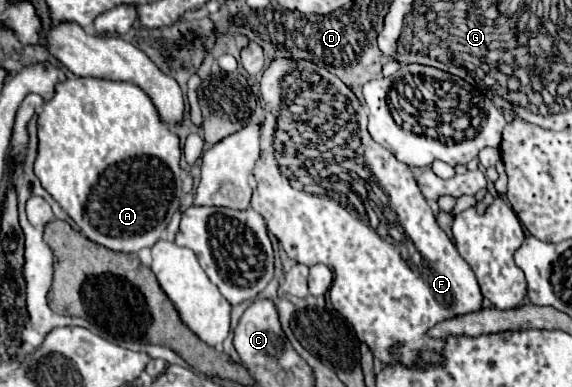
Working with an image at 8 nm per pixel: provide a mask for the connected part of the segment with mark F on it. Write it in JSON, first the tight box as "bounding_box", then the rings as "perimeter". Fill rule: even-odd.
{"bounding_box":[253,60,483,368],"perimeter":[[[273,60],[263,72],[261,94],[267,104],[267,120],[261,128],[261,158],[255,166],[257,186],[253,190],[253,208],[265,218],[269,232],[277,236],[287,256],[295,262],[305,266],[323,262],[333,270],[329,300],[353,324],[357,338],[371,348],[379,362],[413,368],[419,366],[423,350],[443,356],[445,340],[431,340],[427,330],[451,316],[481,310],[483,294],[471,266],[459,256],[451,238],[437,226],[433,210],[421,190],[417,190],[409,166],[369,136],[367,112],[357,96],[335,74],[311,64],[311,60]],[[315,118],[353,118],[357,126],[353,134],[355,144],[345,142],[345,150],[335,142],[329,144],[325,134],[319,136],[319,124],[313,124]],[[355,208],[365,212],[365,218],[353,216],[351,210]]]}

